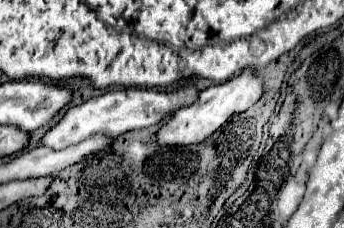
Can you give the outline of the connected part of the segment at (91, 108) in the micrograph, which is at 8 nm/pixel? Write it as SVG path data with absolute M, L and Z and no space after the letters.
M182 87L174 91L158 91L158 89L118 89L104 93L100 97L94 97L90 101L84 101L82 105L70 107L64 117L46 131L46 135L40 139L40 145L50 147L54 151L66 149L70 145L78 145L78 141L84 141L84 137L92 137L94 133L106 133L106 137L118 137L132 129L144 129L150 125L160 123L166 115L174 113L176 109L190 105L198 97L198 91L192 87Z

